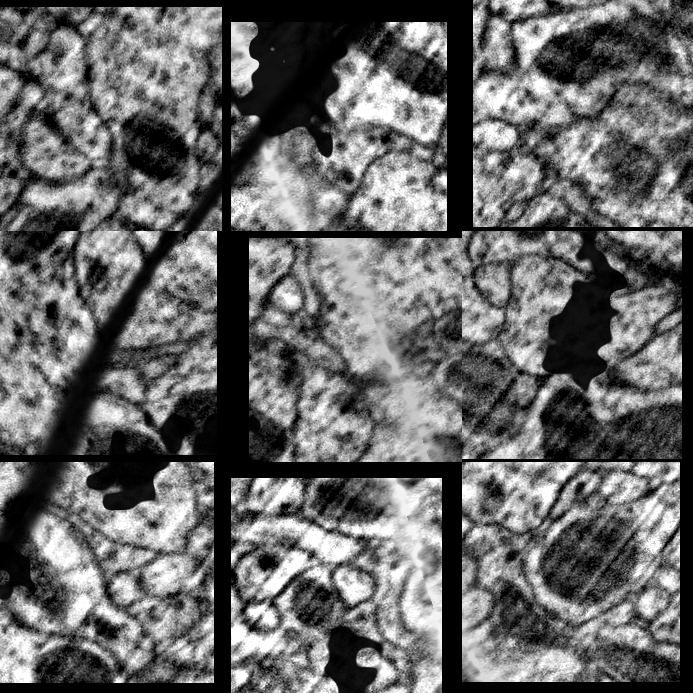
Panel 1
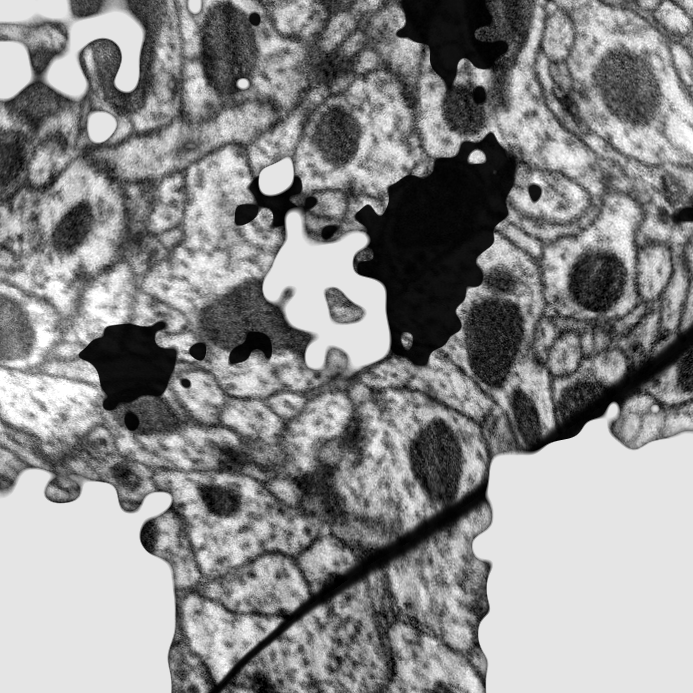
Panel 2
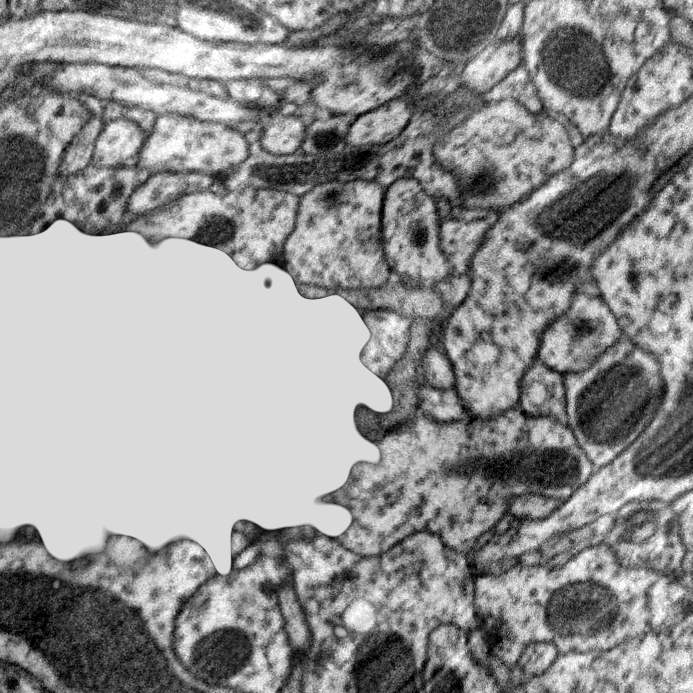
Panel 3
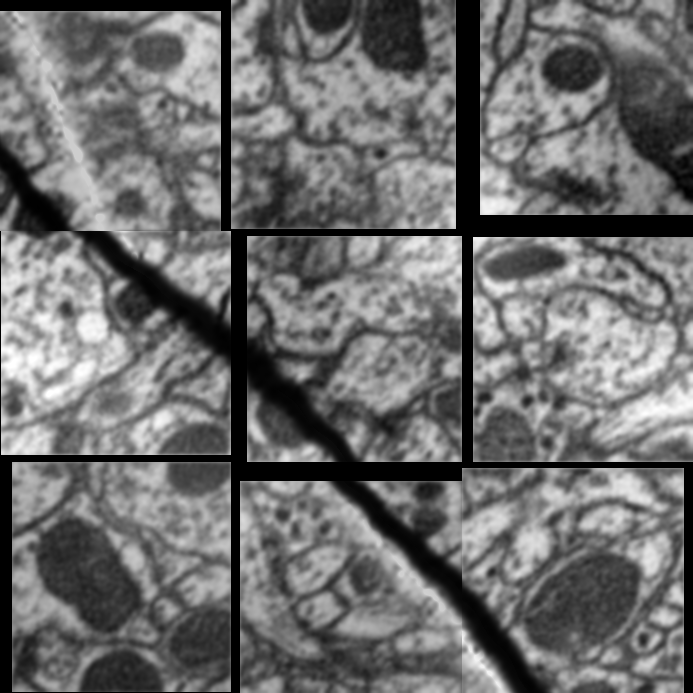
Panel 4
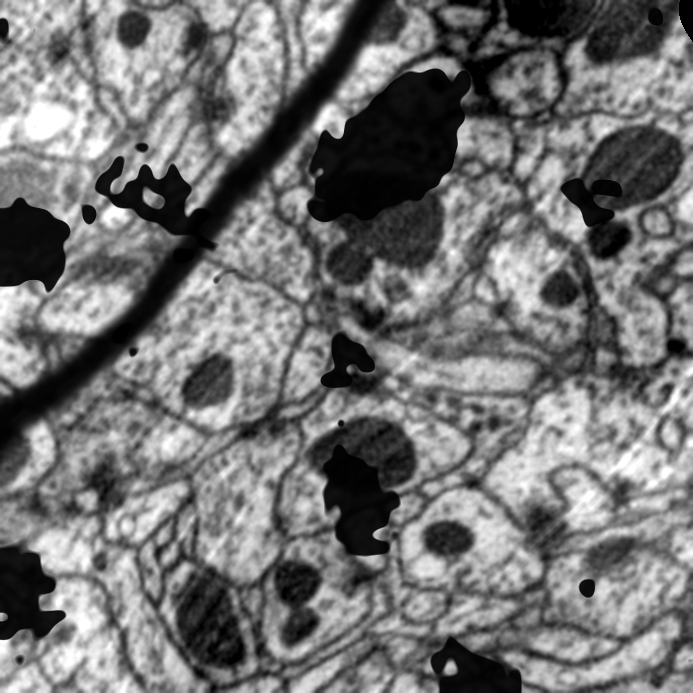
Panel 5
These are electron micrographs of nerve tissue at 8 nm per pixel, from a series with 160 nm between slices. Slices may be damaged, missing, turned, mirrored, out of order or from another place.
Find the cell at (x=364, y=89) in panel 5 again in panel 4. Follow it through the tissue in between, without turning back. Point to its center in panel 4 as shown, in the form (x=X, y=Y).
(x=327, y=4)

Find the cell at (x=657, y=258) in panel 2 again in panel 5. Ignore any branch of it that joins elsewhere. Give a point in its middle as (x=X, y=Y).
(x=429, y=604)

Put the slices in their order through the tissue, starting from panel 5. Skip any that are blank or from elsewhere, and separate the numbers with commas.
5, 2, 1, 4, 3

